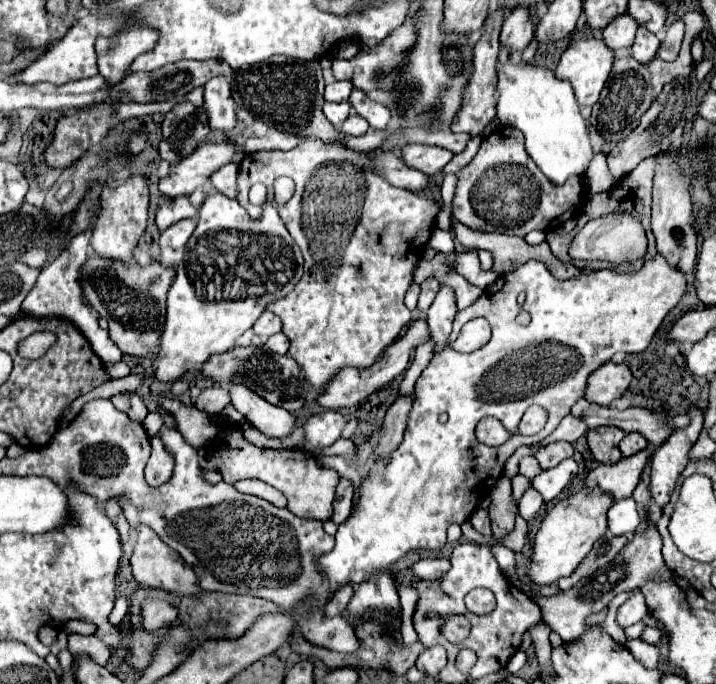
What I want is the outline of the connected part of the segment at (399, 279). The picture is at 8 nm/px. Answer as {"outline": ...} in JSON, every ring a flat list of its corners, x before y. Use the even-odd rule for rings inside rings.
{"outline":[[303,140,297,148,287,152,253,152,243,158,237,178,237,202,247,210,251,218,259,218,263,212,261,206,253,206,247,198,249,188,257,182,263,182,267,186,265,202,277,208,281,220,285,222,289,234,293,236,305,258,305,274,297,282,295,290,285,298,267,304,267,310,277,314,283,322,283,334,291,340,289,356,297,364,301,364,307,380,317,390,323,390,339,368,369,368,381,356,381,352,395,342,401,328,411,320,411,312,403,304,403,296,411,284,411,272,425,252,425,244,431,236,439,204,433,198,419,198,411,190,393,188,381,176,369,172,369,168,365,168,365,160,361,160,361,154,357,154,355,150,345,148,341,144,325,144,321,140],[277,176,291,176,297,186,295,196,283,206,277,206,273,202,273,182],[303,206,339,206,339,242,337,232,333,230,333,220,321,216,319,210,305,210]]}

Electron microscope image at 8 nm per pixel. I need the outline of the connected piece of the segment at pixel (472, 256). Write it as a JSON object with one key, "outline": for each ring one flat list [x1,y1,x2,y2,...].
{"outline":[[455,252,455,264,453,264,453,270,459,272,461,276,465,276,471,284,475,284,477,288,487,288,497,276,489,270,489,272,483,272,479,268,479,258,477,258,477,252]]}

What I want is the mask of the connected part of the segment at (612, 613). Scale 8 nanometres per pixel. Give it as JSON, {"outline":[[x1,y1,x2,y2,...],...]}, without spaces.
{"outline":[[626,591,617,594,607,606,607,615,604,622,601,624,601,629,609,634,614,640,621,645,627,642,627,637,624,630,616,623,616,615,619,606,631,596,632,591]]}

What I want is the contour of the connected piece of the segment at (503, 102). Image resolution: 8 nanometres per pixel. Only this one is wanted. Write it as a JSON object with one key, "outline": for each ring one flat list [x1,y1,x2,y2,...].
{"outline":[[511,56,505,58,503,62,499,62,497,78,499,78,499,82,497,82,497,94,499,94,497,118,501,120,501,124,515,126,525,134,525,150,533,158,533,162,541,168,541,172,555,184,563,184,569,176,583,176,587,172,593,150,589,144,587,126,581,118,581,112,579,112,579,106,573,96,573,88,569,84,569,80,557,78,555,72,549,68,543,68,537,64,527,64,521,58,513,60]]}

